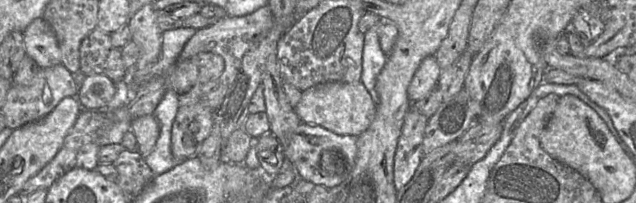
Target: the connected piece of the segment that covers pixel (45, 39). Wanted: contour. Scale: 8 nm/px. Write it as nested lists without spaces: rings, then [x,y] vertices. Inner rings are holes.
[[[43,17],[33,20],[23,32],[26,55],[32,58],[39,68],[52,67],[61,63],[61,52],[56,35]]]

